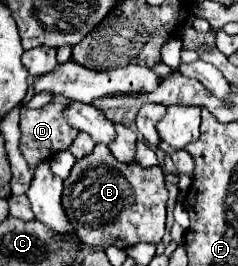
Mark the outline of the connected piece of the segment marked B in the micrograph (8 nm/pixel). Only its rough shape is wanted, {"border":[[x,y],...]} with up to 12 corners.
{"border":[[105,144],[75,164],[63,208],[101,250],[159,244],[159,166],[119,164]]}

